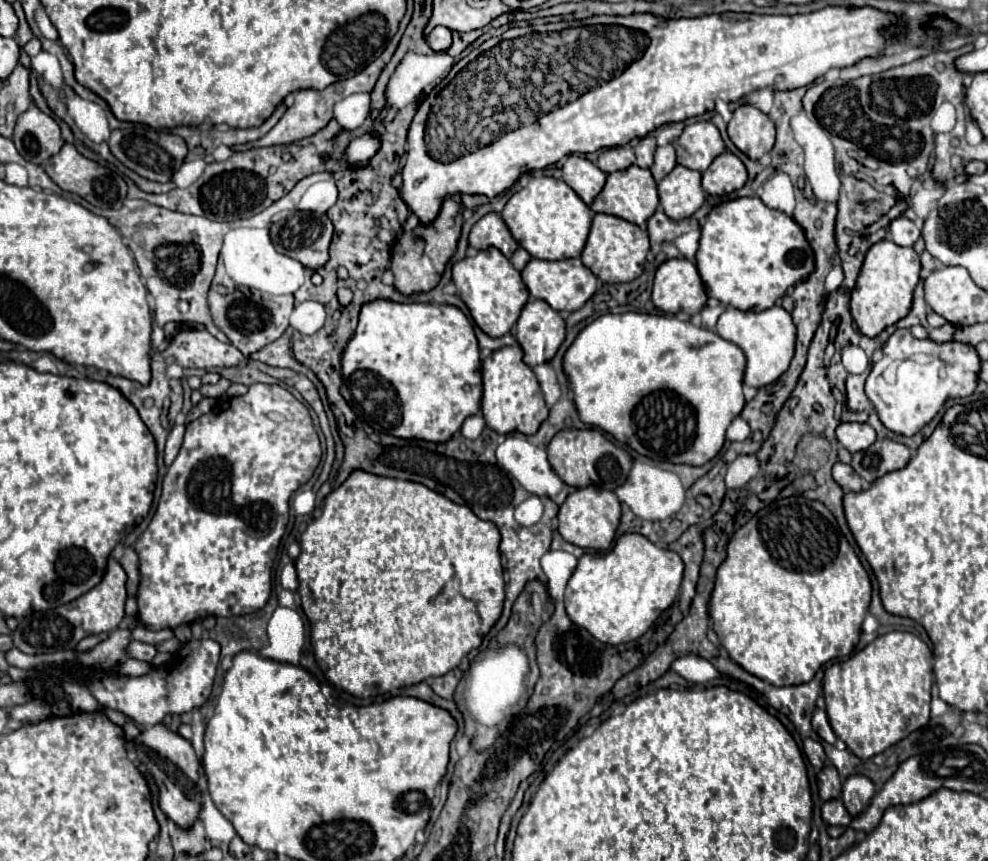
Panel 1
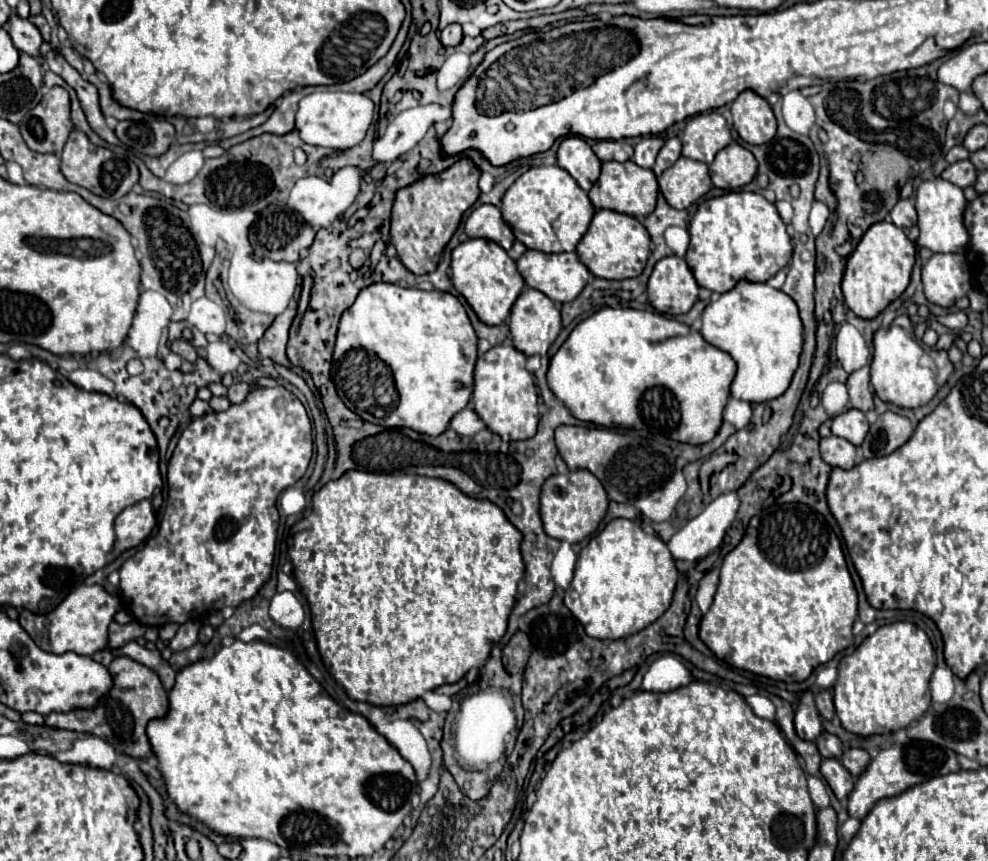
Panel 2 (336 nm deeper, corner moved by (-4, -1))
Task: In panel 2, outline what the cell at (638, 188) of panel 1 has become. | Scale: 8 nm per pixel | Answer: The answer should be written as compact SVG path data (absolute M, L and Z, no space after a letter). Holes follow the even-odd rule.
M632 160L622 162L622 164L620 162L604 162L602 174L600 174L598 182L592 186L592 190L588 192L588 196L590 196L596 210L608 208L608 210L622 212L622 214L628 214L634 218L644 218L656 208L658 182L656 182L656 176L652 170L640 168Z

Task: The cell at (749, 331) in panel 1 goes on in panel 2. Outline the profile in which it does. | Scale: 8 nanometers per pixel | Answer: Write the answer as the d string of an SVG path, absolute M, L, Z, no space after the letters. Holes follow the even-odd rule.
M738 282L734 290L724 292L716 302L706 306L700 334L706 342L728 352L736 360L738 372L730 386L734 398L768 402L790 386L802 352L802 320L796 302L782 290L774 290L768 284Z

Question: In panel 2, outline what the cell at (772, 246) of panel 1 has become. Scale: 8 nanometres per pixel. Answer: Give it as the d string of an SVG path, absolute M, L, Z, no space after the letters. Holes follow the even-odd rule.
M728 192L702 202L690 222L686 262L702 288L724 294L740 280L766 282L786 268L792 258L792 240L774 204L756 192Z

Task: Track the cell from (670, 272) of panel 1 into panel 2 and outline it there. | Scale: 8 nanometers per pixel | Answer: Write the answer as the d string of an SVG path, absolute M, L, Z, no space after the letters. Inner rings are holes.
M662 258L648 280L650 304L666 316L686 314L698 300L698 282L684 258Z

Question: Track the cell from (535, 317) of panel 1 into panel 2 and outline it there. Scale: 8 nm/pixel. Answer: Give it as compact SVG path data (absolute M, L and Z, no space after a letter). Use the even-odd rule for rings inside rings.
M526 288L514 302L512 314L510 314L510 334L512 334L514 346L526 356L546 354L550 344L558 338L560 330L562 330L562 320L560 320L560 312L556 310L554 302L540 290Z

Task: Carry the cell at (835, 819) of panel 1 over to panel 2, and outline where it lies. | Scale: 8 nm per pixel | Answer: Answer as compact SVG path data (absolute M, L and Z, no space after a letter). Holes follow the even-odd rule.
M824 760L822 768L820 768L822 776L826 778L828 786L832 788L832 792L836 794L838 800L846 800L846 796L850 796L850 788L854 788L854 778L850 776L850 772L840 764L840 760Z

